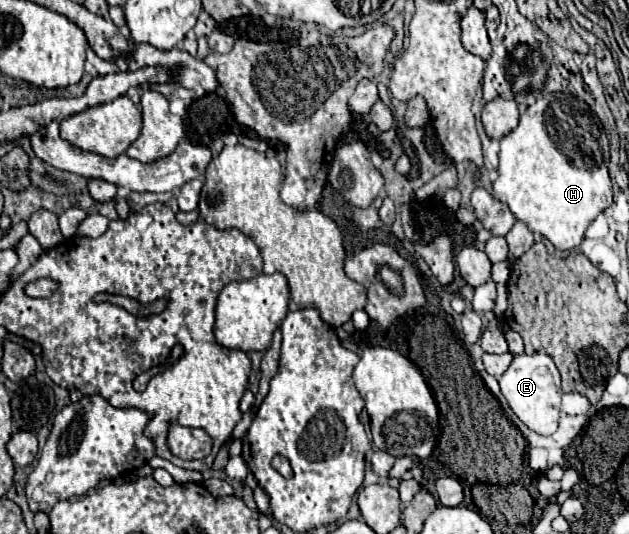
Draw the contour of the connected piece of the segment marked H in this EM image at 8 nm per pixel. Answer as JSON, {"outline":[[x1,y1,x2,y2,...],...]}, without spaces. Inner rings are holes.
{"outline":[[565,92,545,94,521,114,519,126,501,138,499,176,493,182,493,196,505,202,531,232,543,234,557,250,573,250,581,244,587,226,613,202,607,146,609,140,601,120,583,100]]}

